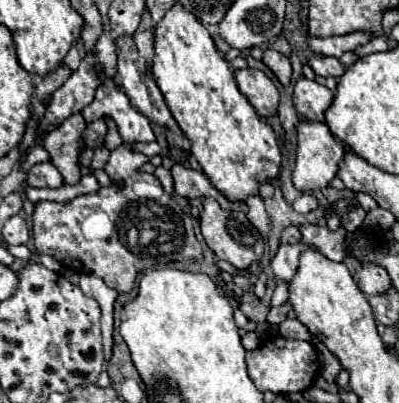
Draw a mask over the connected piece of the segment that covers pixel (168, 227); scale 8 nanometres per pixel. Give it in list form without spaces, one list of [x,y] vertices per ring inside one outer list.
[[[113,80],[99,86],[95,102],[91,102],[91,106],[87,106],[81,114],[85,122],[93,122],[103,116],[111,116],[115,120],[124,142],[111,152],[105,172],[111,178],[121,180],[125,186],[101,188],[97,194],[77,196],[65,204],[39,202],[33,212],[33,240],[37,252],[53,256],[57,262],[77,270],[79,274],[95,274],[117,292],[131,292],[137,274],[145,268],[179,260],[199,260],[201,246],[195,238],[191,218],[163,190],[161,182],[153,174],[139,172],[139,166],[143,166],[149,158],[135,152],[131,143],[135,140],[155,140],[151,122],[131,106],[129,98],[115,86]]]

